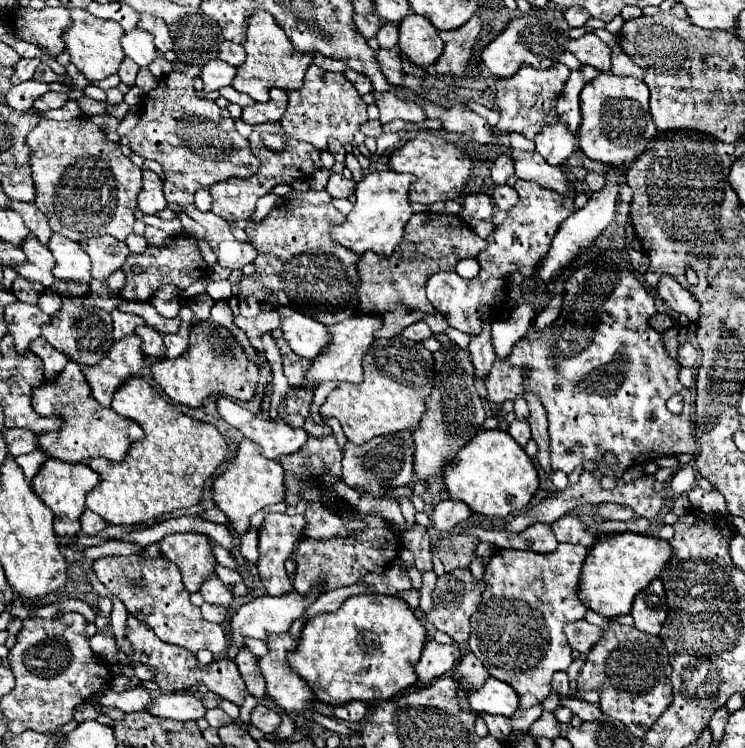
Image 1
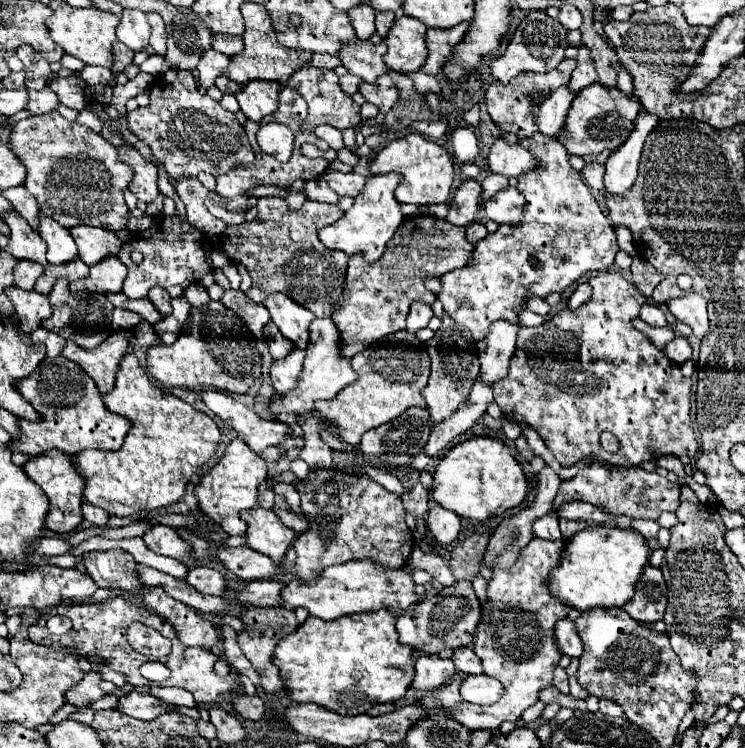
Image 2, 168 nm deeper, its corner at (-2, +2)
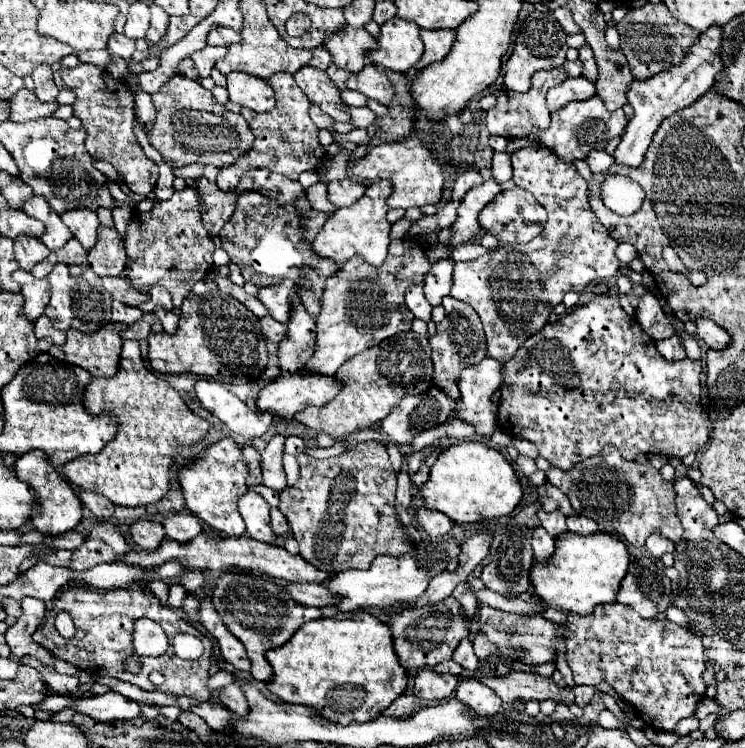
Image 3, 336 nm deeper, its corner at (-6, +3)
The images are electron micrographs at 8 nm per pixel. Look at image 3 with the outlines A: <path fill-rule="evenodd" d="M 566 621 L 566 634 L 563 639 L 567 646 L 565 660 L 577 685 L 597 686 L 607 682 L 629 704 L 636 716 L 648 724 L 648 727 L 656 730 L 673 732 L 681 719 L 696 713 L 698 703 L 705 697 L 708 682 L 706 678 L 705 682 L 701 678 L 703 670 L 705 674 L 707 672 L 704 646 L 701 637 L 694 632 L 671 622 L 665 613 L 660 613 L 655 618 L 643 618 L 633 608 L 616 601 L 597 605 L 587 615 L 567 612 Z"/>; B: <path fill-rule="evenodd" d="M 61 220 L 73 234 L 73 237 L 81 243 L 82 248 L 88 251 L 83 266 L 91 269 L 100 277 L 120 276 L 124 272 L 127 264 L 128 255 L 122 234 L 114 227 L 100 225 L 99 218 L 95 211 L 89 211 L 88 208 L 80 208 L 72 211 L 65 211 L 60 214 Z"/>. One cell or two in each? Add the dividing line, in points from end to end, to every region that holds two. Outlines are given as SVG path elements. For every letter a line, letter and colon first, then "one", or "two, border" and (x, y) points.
A: one
B: two, border (99, 224), (96, 227), (96, 241), (88, 251)

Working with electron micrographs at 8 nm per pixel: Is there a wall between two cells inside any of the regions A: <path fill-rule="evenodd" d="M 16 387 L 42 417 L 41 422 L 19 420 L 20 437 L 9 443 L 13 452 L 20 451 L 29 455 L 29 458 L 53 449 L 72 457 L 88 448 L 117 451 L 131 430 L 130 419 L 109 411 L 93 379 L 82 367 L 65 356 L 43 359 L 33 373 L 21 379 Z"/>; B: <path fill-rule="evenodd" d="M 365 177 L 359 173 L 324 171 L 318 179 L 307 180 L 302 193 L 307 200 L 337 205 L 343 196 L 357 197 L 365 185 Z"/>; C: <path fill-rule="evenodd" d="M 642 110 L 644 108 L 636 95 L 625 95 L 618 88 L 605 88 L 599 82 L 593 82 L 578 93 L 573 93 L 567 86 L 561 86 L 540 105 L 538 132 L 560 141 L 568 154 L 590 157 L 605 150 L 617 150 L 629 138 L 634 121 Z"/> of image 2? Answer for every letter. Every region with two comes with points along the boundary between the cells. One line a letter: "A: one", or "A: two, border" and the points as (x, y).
A: one
B: two, border (320, 178), (330, 188), (341, 196)
C: two, border (576, 93), (566, 114), (563, 128), (565, 133), (559, 140)

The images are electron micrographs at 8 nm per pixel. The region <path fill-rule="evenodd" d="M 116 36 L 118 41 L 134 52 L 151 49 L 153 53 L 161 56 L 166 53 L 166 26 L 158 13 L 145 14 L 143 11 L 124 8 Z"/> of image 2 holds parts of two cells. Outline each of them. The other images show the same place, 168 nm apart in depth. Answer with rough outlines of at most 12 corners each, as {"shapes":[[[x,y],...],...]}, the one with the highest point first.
{"shapes":[[[123,9],[118,41],[134,52],[150,49],[146,14]],[[147,12],[151,29],[150,49],[164,56],[167,33],[163,18]]]}

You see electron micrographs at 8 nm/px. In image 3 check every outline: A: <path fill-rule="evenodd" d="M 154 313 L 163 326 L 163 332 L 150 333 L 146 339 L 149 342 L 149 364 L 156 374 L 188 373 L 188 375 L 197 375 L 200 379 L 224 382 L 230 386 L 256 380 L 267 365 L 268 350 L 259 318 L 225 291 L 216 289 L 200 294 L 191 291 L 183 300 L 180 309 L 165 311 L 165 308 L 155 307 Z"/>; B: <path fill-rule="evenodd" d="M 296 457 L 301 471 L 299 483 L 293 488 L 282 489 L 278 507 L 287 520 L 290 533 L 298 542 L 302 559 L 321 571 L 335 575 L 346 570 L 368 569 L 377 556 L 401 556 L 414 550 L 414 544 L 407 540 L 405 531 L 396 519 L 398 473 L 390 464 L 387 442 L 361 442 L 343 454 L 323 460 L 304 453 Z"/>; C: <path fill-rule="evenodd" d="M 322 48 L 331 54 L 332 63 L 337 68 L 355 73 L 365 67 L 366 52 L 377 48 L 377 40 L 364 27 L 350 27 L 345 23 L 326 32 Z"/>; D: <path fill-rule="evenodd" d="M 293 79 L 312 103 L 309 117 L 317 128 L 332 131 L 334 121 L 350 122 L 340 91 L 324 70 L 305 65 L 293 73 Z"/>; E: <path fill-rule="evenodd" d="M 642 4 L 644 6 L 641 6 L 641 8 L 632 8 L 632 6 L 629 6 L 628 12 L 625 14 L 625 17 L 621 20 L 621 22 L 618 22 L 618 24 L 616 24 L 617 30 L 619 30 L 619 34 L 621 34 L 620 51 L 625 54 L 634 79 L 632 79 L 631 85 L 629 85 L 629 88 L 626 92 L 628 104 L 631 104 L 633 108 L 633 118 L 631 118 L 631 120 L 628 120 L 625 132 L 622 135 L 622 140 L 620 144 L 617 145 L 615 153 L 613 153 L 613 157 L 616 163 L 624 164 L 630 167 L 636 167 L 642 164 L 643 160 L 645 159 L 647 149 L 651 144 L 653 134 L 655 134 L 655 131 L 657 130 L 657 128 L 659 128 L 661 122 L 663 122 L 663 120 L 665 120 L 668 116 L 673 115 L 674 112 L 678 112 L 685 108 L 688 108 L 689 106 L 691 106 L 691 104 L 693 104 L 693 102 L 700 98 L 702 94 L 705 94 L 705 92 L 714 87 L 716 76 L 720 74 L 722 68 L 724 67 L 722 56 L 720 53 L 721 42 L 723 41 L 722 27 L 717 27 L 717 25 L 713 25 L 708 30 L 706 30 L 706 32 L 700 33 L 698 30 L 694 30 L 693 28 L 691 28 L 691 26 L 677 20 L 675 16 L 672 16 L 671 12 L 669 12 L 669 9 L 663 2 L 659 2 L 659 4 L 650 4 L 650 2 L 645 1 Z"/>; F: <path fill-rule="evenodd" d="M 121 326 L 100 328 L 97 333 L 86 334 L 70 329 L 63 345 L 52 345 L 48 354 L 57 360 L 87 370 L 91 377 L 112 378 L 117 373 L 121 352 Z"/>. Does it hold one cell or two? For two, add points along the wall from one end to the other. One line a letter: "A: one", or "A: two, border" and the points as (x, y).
A: two, border (180, 309), (176, 330), (173, 333), (163, 331)
B: one
C: one
D: two, border (312, 103), (323, 111), (334, 120)
E: two, border (700, 33), (678, 63), (648, 78), (634, 79)
F: one

